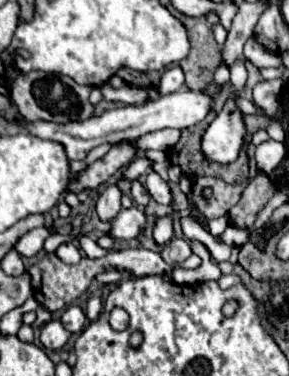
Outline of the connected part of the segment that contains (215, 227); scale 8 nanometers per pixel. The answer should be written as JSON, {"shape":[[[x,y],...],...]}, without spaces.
{"shape":[[[220,217],[220,219],[212,219],[208,221],[209,233],[216,239],[228,227],[228,217]]]}

